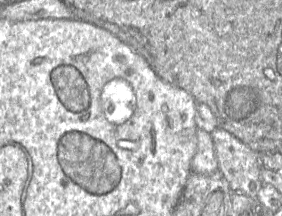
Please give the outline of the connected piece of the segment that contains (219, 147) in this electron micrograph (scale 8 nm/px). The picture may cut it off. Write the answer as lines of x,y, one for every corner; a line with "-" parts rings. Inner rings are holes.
221,127
214,129
210,135
218,161
218,173
227,181
233,193
256,199
263,185
260,154

